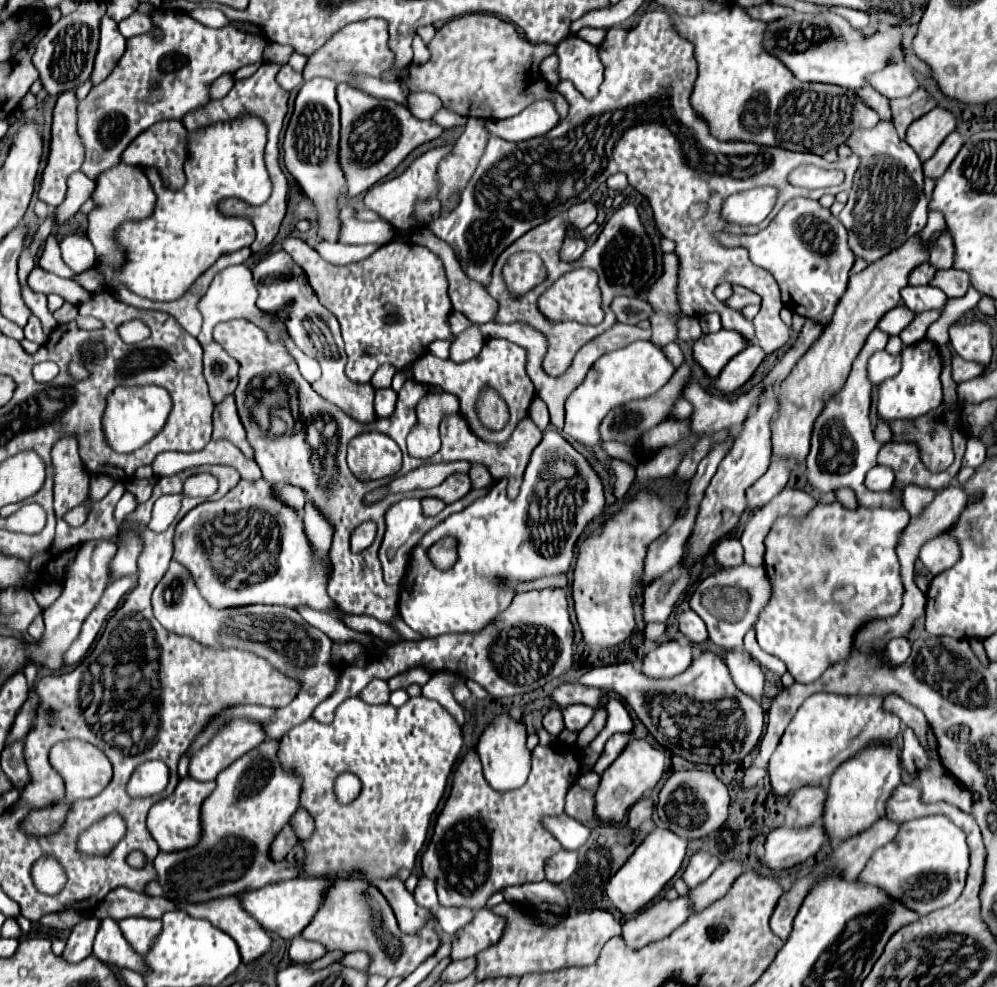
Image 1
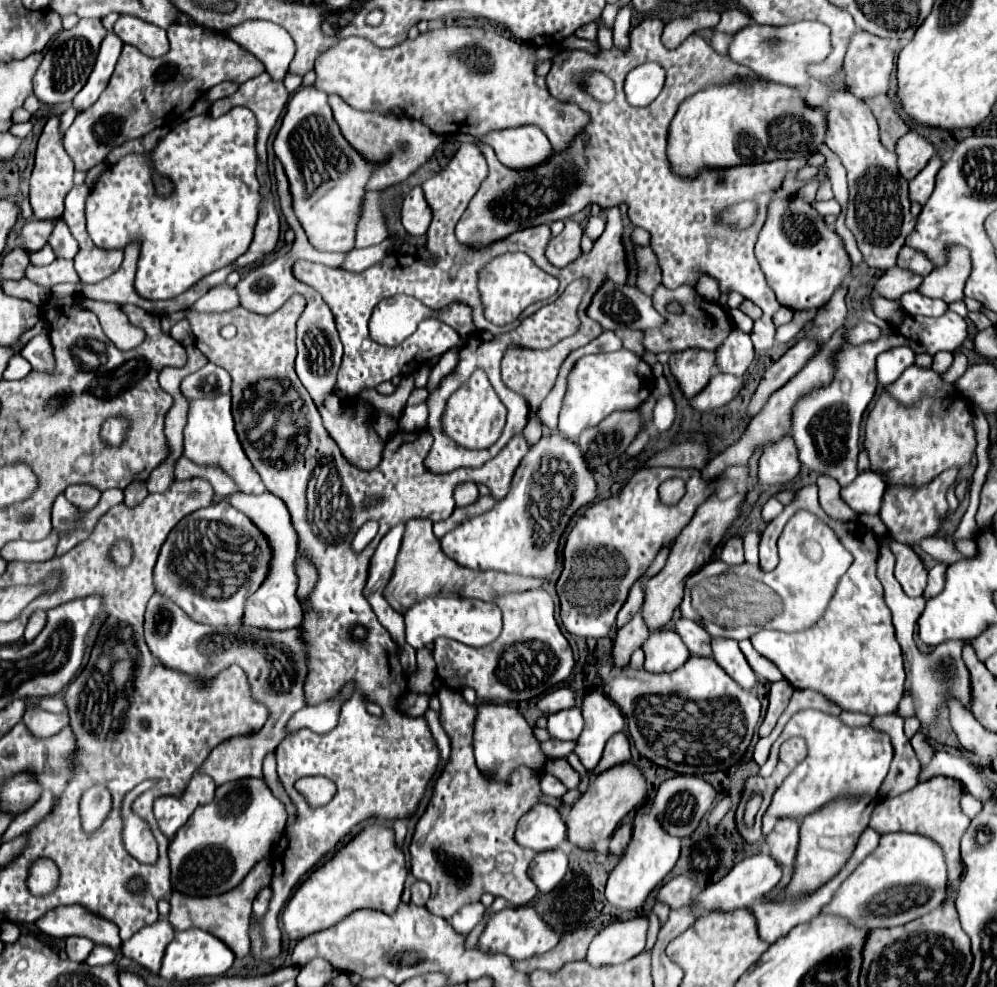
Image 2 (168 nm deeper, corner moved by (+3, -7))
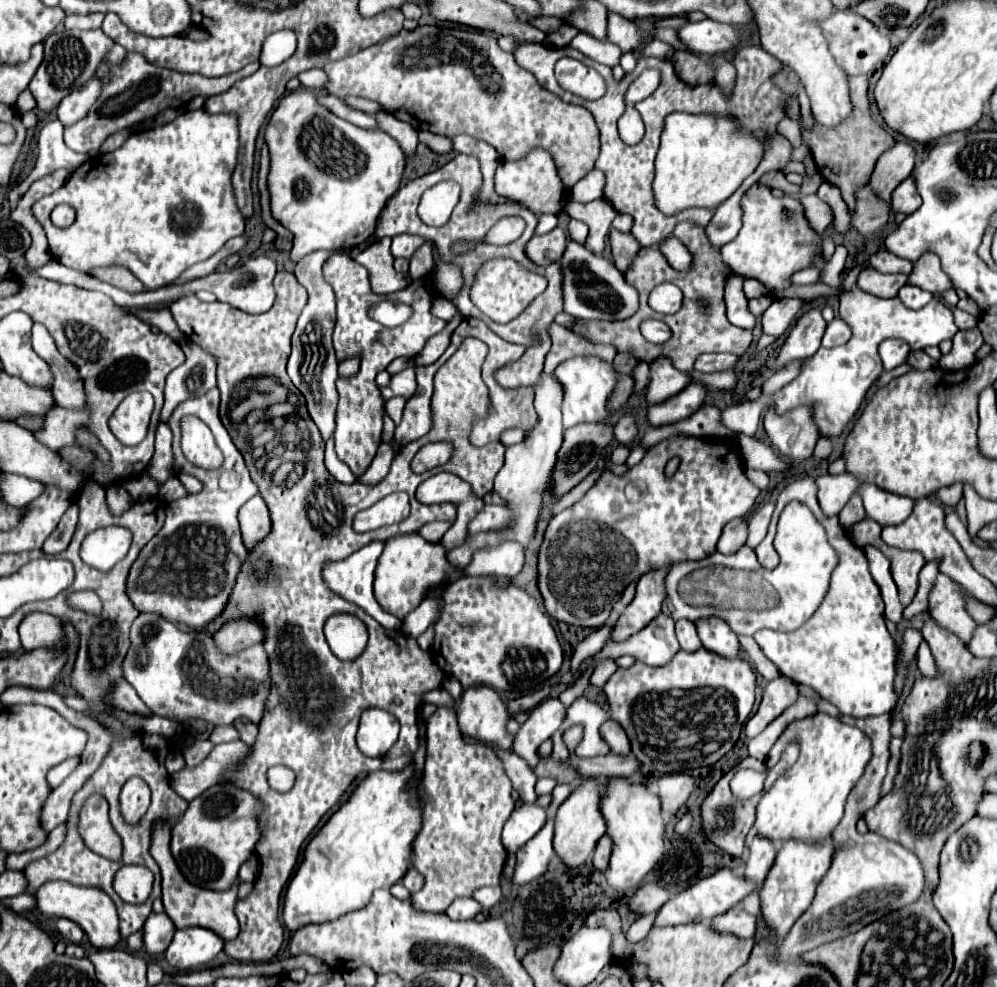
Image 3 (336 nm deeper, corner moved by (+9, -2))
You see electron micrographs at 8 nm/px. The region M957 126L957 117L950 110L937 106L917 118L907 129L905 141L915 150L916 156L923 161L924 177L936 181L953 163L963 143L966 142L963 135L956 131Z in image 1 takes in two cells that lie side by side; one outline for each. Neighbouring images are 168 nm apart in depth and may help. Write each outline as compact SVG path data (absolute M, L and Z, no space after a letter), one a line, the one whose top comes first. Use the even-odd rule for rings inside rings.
M937 106L909 126L905 141L915 150L916 156L926 162L957 126L957 117L950 110Z
M954 131L943 140L935 154L926 162L923 162L924 177L936 181L949 168L953 160L961 150L963 143L966 142L962 134Z

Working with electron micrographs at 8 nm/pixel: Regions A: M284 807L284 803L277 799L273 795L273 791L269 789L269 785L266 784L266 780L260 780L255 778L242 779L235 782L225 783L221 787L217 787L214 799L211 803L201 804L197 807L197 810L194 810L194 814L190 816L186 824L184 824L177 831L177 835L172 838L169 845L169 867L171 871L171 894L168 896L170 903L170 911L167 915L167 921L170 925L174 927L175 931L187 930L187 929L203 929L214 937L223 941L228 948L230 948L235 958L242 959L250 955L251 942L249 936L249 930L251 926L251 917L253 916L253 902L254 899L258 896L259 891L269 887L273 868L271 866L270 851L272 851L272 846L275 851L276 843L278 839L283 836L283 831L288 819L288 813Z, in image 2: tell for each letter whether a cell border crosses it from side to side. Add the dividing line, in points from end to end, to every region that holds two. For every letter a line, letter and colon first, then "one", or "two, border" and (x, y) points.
A: two, border (269, 857), (262, 858), (234, 888), (225, 893), (191, 895), (172, 889)

